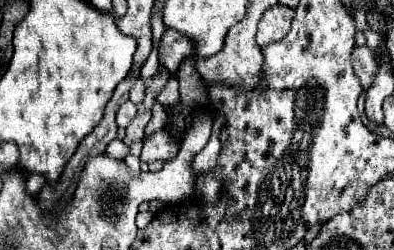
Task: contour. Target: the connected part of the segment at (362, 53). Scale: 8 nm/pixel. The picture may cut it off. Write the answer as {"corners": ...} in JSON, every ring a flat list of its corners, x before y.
{"corners":[[366,45,354,47,354,51,352,51,352,67,354,67,354,73,360,79,362,87,370,85,370,81,374,79,374,73,376,73,376,57,374,57,374,53]]}

